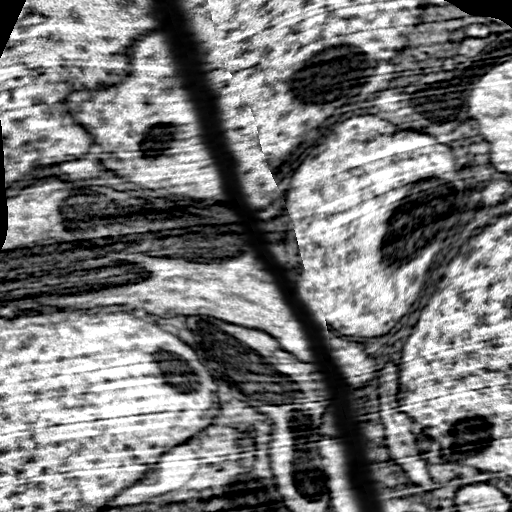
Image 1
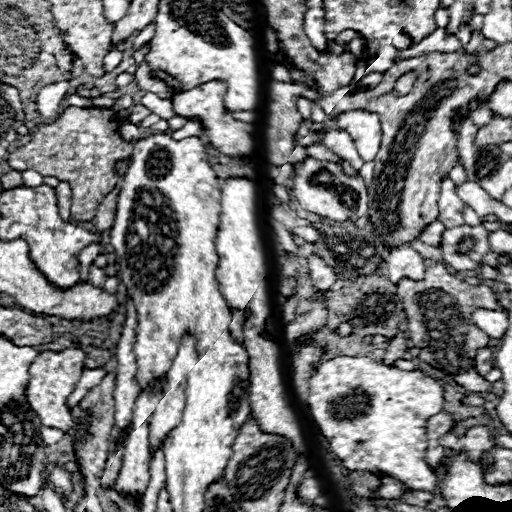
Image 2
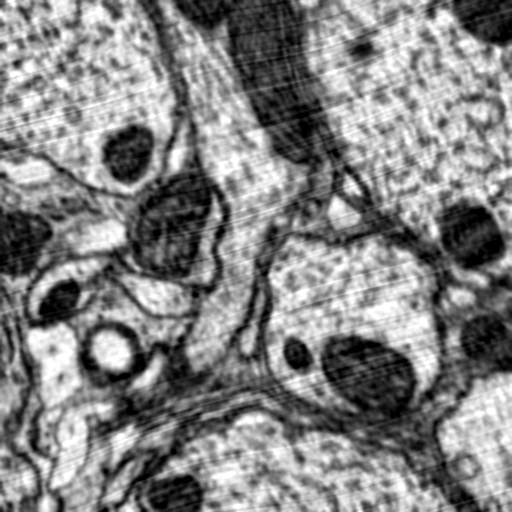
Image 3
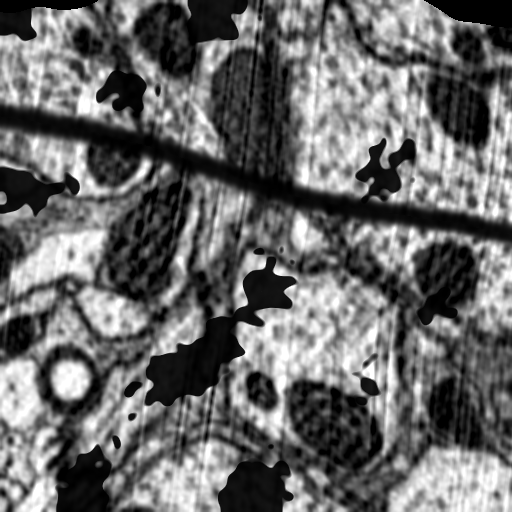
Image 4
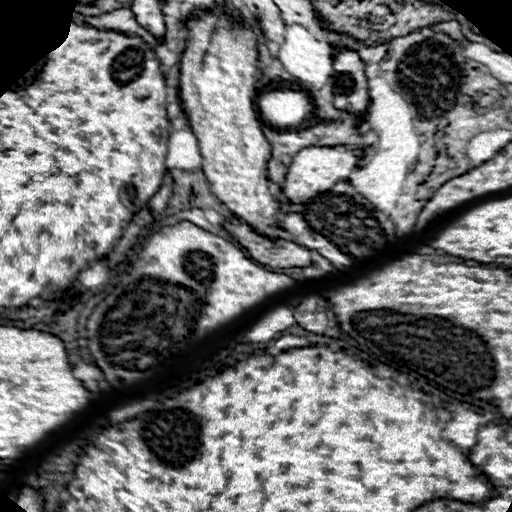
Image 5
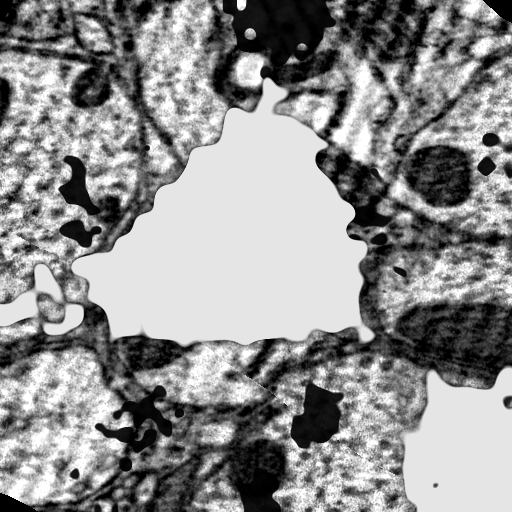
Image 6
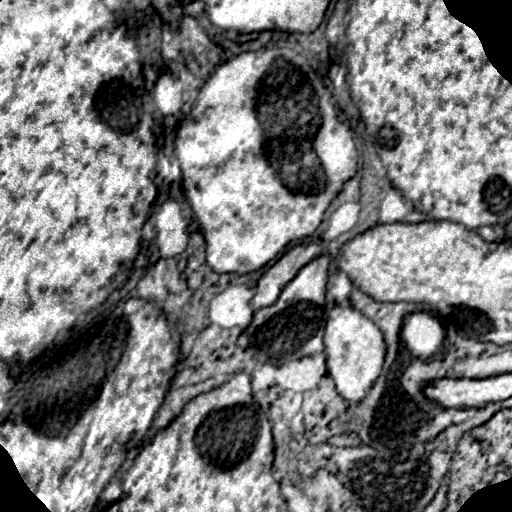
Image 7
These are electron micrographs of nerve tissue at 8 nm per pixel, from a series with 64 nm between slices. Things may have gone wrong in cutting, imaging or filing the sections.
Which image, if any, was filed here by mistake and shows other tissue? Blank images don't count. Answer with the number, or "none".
2

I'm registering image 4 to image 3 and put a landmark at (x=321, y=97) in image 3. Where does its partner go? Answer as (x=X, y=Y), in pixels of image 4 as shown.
(x=298, y=161)

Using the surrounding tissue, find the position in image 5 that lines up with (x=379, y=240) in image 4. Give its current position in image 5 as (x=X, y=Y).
(x=234, y=389)

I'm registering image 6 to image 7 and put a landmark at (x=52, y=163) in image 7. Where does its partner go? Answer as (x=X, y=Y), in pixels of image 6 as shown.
(x=347, y=488)

